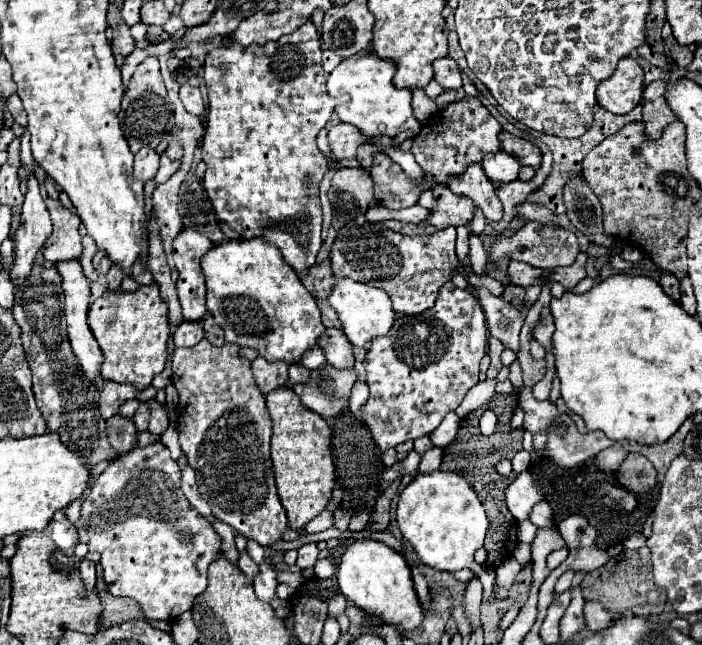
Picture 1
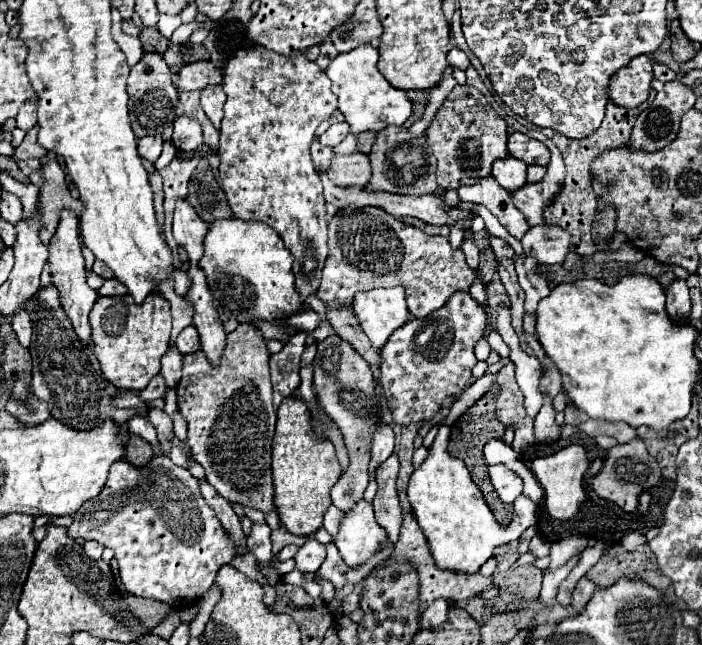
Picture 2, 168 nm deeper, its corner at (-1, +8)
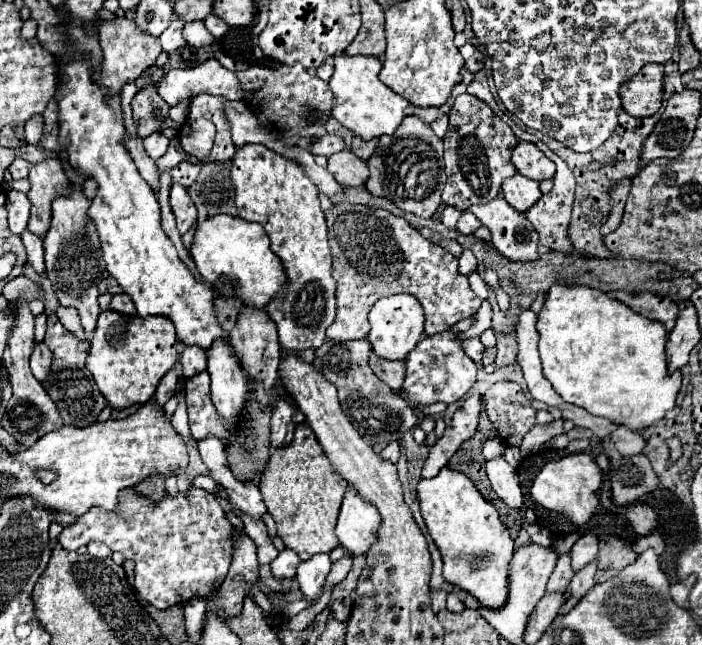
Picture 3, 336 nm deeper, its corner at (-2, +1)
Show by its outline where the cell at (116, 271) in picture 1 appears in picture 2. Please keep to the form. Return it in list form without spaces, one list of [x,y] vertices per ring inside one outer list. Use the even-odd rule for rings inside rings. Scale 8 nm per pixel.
[[[111,277],[111,279],[105,279],[105,283],[101,285],[101,289],[97,293],[101,297],[103,295],[125,295],[127,293],[127,287],[117,277]]]

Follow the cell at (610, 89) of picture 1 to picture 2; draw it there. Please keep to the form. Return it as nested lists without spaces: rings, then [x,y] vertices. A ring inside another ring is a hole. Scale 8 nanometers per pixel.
[[[639,55],[631,59],[631,63],[619,73],[615,73],[609,81],[609,99],[619,107],[639,107],[651,91],[651,59],[647,55]]]

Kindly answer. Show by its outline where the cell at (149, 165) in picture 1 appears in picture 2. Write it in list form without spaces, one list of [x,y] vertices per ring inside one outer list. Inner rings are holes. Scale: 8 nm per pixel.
[[[157,135],[157,137],[143,137],[143,139],[139,139],[137,151],[139,151],[139,155],[141,155],[143,159],[155,163],[157,157],[161,155],[161,145],[163,145],[161,135]]]

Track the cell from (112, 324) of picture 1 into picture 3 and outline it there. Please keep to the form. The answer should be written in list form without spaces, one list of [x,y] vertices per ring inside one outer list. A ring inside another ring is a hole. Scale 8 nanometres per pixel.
[[[104,310],[94,330],[86,368],[94,376],[94,382],[108,404],[116,410],[124,410],[128,406],[146,404],[152,400],[160,378],[176,364],[176,356],[176,332],[168,318],[128,318],[114,310]]]

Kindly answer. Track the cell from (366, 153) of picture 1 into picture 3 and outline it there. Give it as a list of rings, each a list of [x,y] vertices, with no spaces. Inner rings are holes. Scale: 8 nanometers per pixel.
[[[354,136],[354,142],[352,142],[352,152],[356,156],[360,156],[362,160],[368,160],[372,154],[374,154],[374,148],[378,146],[378,140],[362,140],[360,136]]]

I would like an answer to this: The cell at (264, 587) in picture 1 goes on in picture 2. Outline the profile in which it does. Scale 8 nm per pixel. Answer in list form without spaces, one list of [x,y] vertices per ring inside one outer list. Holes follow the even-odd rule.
[[[263,523],[263,525],[253,525],[253,531],[247,537],[247,547],[255,555],[257,565],[265,565],[273,557],[273,553],[271,553],[271,537],[269,535],[271,535],[271,529]]]

